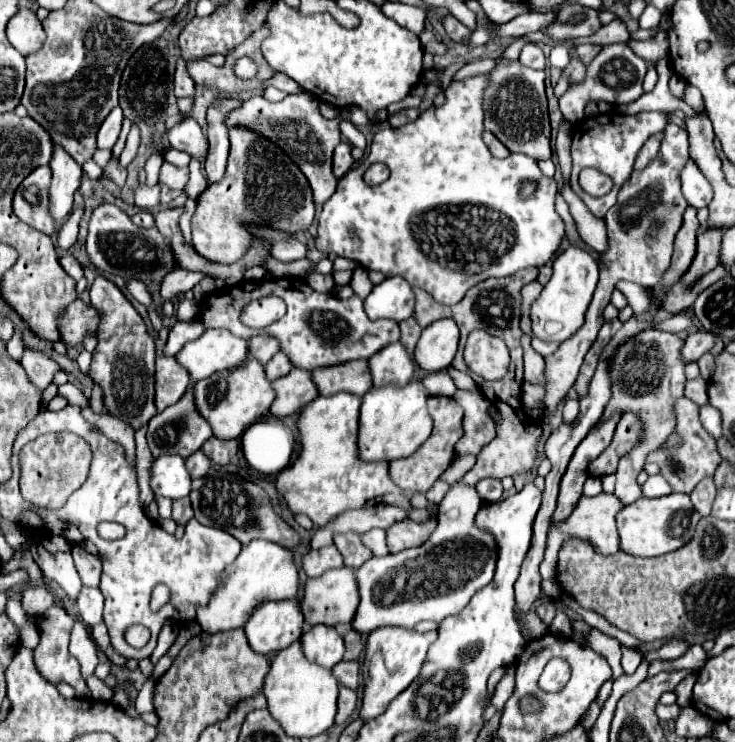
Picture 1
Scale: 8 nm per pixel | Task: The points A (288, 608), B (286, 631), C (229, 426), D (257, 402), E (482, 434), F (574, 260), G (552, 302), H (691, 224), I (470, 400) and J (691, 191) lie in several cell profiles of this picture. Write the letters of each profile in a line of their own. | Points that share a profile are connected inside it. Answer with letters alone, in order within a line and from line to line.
A B
C D
E I
F G
H
J

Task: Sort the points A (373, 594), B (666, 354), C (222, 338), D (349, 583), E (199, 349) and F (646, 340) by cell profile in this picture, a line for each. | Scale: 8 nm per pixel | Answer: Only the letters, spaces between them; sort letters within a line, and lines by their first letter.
A
B F
C E
D

